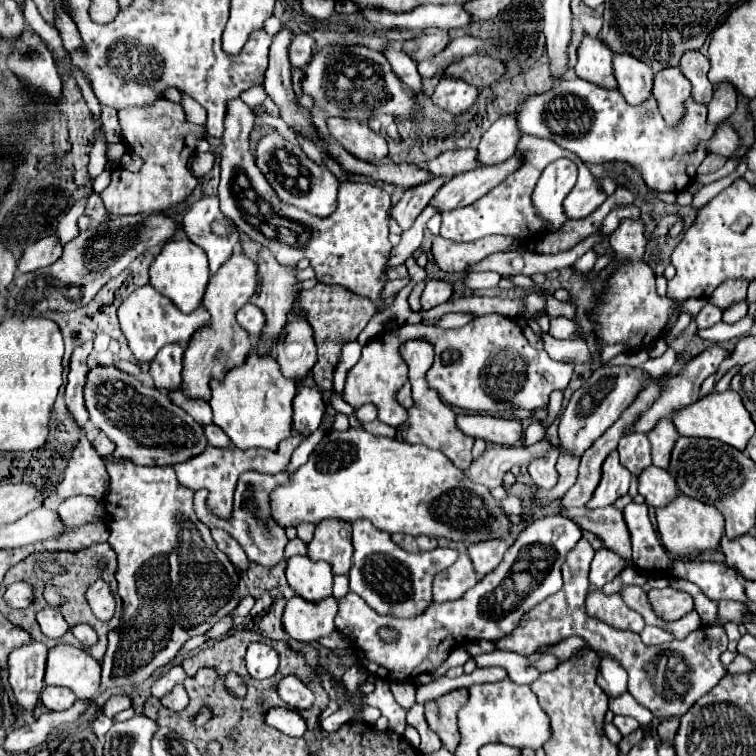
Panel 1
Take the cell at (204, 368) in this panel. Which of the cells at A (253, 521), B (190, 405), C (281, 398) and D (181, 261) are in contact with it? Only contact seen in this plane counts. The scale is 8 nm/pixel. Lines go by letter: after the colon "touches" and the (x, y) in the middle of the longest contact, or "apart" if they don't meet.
A: apart
B: touches (192, 395)
C: touches (226, 371)
D: touches (205, 290)

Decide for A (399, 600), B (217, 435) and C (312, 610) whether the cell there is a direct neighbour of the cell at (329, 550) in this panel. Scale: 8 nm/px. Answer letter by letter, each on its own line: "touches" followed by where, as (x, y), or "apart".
A: touches (353, 548)
B: apart
C: apart

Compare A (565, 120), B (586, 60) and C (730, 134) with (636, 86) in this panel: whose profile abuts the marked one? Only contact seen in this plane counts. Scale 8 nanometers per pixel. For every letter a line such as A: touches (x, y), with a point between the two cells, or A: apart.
A: touches (627, 101)
B: touches (613, 70)
C: apart

